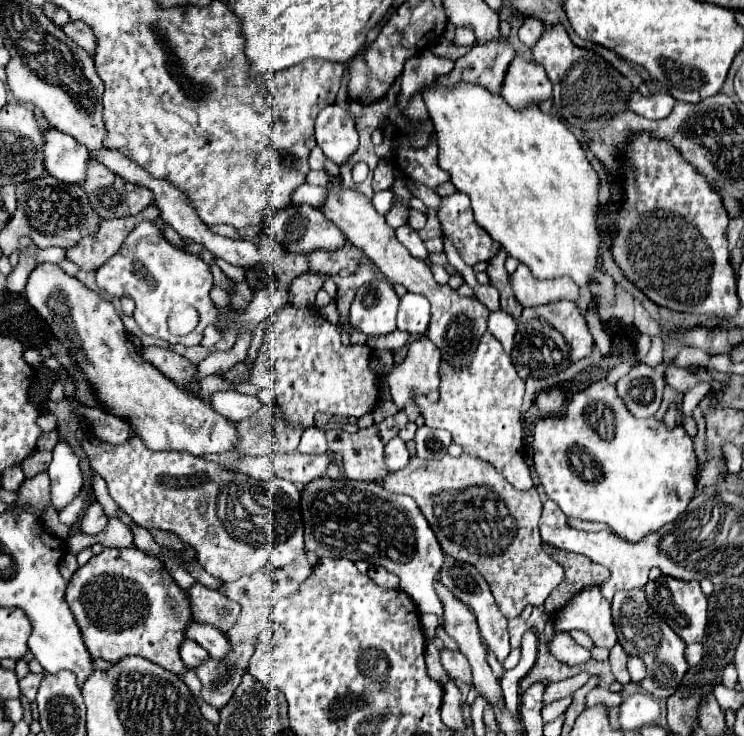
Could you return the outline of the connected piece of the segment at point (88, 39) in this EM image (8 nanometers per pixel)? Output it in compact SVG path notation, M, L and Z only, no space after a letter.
M68 22L62 26L62 32L80 48L84 48L90 56L96 54L96 36L84 22Z

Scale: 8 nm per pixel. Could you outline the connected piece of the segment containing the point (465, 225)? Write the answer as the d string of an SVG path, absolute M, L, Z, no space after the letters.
M456 192L448 198L442 198L442 206L438 212L442 232L450 238L460 258L474 266L478 262L488 262L498 250L500 244L480 228L472 216L470 198L464 192Z

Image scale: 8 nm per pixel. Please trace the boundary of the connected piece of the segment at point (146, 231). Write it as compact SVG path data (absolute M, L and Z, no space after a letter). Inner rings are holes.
M152 222L136 224L120 250L98 268L96 282L108 294L130 296L136 302L134 320L140 330L168 344L198 346L208 324L214 324L218 330L224 328L216 320L216 308L210 300L212 274L208 264L198 256L182 254L166 242L160 228Z

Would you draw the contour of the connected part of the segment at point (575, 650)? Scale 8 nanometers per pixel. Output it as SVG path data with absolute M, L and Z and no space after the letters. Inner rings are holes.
M556 632L548 650L560 660L560 662L566 662L570 666L574 664L582 664L586 660L590 660L590 652L584 650L582 646L578 646L572 636L568 632Z

